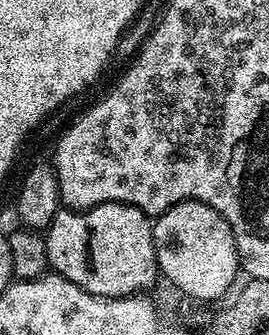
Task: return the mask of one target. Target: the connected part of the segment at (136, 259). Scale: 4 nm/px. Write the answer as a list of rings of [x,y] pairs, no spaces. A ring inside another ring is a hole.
[[[103,203],[89,211],[61,209],[52,218],[52,224],[46,228],[49,268],[55,274],[74,281],[74,285],[86,289],[86,293],[102,297],[117,299],[147,292],[147,287],[158,279],[152,224],[153,220],[143,211],[125,203]]]

